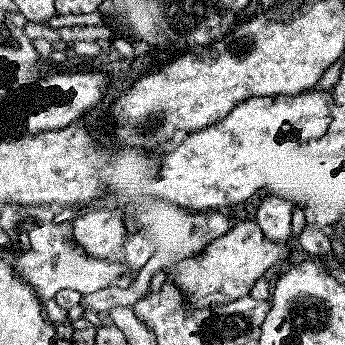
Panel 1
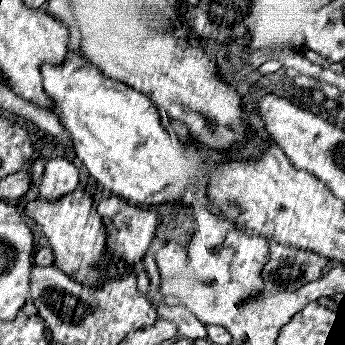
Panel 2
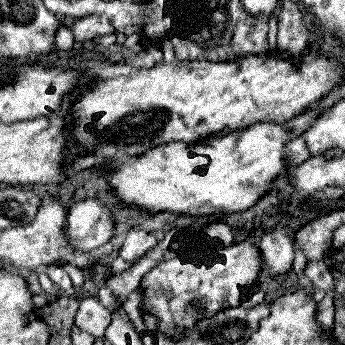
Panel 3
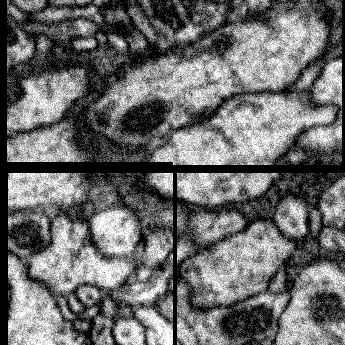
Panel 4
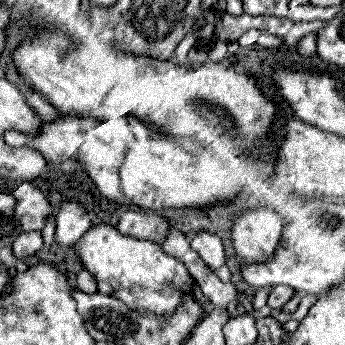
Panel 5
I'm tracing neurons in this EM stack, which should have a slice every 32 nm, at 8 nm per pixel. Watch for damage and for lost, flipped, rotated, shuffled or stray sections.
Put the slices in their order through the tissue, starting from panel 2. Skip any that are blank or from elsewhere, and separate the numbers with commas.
2, 1, 4, 5, 3

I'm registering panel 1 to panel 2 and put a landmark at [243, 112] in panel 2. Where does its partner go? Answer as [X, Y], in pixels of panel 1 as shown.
[129, 97]

